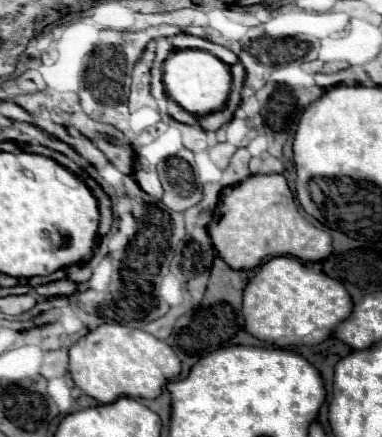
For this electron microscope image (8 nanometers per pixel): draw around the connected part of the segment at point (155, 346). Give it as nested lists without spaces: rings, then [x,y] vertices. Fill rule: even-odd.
[[[112,323],[92,329],[70,347],[68,371],[74,383],[98,403],[112,403],[118,397],[156,399],[164,385],[180,375],[180,359],[168,343],[156,339],[154,335],[142,329]]]

